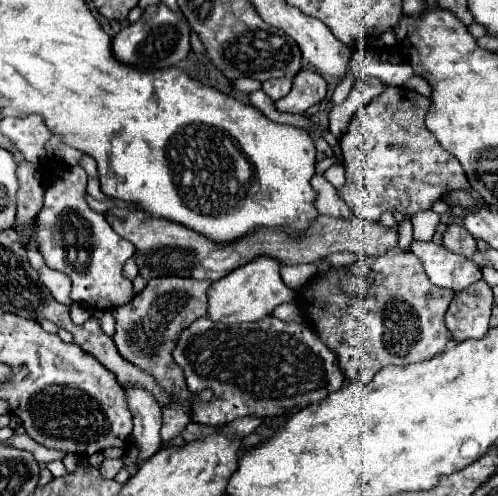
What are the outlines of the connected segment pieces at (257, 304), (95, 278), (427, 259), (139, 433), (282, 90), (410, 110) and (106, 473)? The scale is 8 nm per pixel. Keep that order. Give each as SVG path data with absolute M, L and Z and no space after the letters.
M258 257L256 261L244 265L242 269L228 273L228 277L214 281L208 289L208 317L212 317L212 321L224 321L232 325L252 323L272 315L272 311L278 305L294 299L294 293L284 285L280 277L280 267L282 265L272 261L272 257Z
M80 165L72 169L56 169L44 195L44 207L36 217L36 239L46 265L72 279L72 301L88 303L98 311L114 309L134 297L132 283L122 275L122 267L132 255L134 245L116 235L104 215L88 207L84 193L86 171Z
M412 243L412 253L422 261L428 279L452 291L462 291L482 278L482 270L473 261L448 251L436 243Z
M126 387L128 407L134 415L134 439L140 449L140 463L150 459L160 449L162 409L146 389Z
M284 77L284 79L268 79L262 83L262 91L272 99L272 101L278 101L282 97L288 95L292 83Z
M388 87L356 113L340 137L346 185L338 189L338 195L350 205L356 217L378 221L384 211L412 215L430 209L448 191L470 191L460 161L440 149L440 143L424 125L428 105L432 105L428 97L416 91Z
M104 459L100 471L102 471L102 477L104 477L104 479L114 479L114 475L116 475L122 467L124 467L122 459Z

